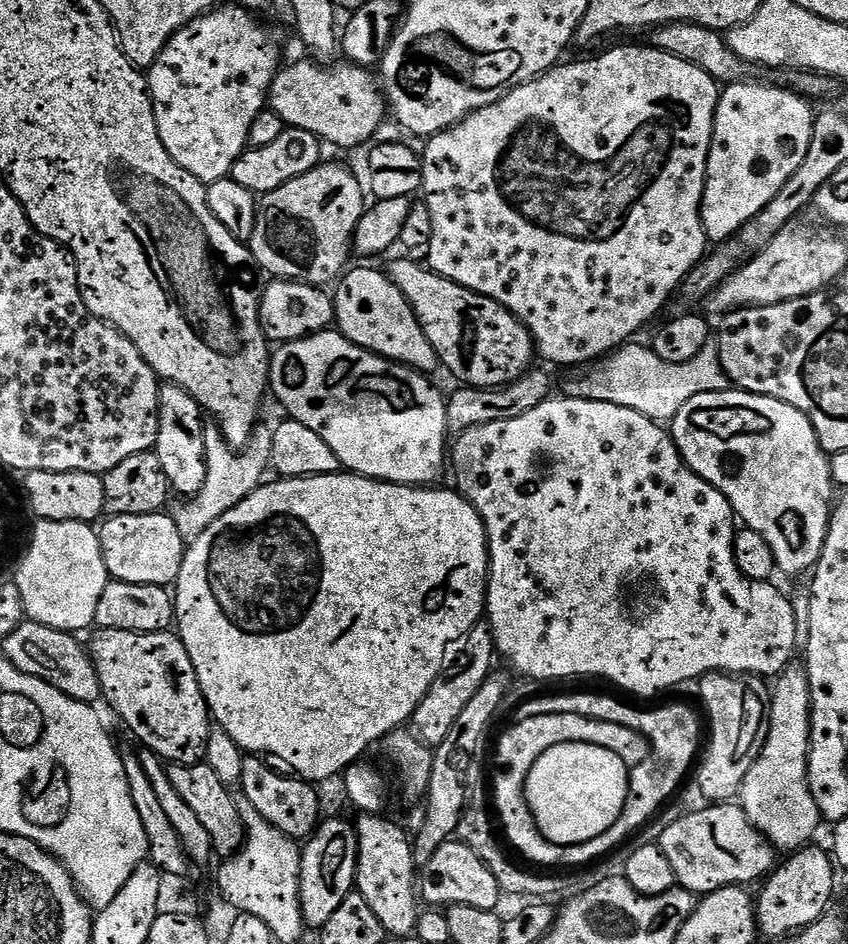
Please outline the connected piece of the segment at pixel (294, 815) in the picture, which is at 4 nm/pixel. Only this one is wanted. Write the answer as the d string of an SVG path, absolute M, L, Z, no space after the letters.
M256 754L245 755L242 762L242 774L238 785L239 791L266 818L266 822L273 824L282 834L292 837L297 842L307 841L321 823L320 796L315 792L309 781L301 780L295 775L283 776L275 772L267 759Z

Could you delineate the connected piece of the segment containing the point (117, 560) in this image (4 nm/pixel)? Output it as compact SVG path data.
M158 511L137 516L108 516L99 525L102 558L111 579L131 584L153 584L159 588L175 585L182 570L186 538L178 530L175 515L164 515L163 511Z

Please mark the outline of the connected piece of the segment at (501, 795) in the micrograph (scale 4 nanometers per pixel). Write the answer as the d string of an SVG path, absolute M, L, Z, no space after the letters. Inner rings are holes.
M538 714L525 720L517 719L513 728L508 728L500 736L496 744L496 773L490 780L490 800L494 805L494 816L504 823L503 839L513 844L524 856L529 856L536 864L588 864L595 856L604 856L611 848L616 848L631 832L636 832L664 803L677 795L678 789L668 784L662 792L660 788L648 790L646 784L628 782L628 797L624 803L622 814L598 838L585 844L552 844L542 835L532 819L532 811L528 805L528 795L524 786L538 758L559 744L589 744L602 746L602 750L610 750L622 758L629 766L641 764L648 759L650 741L638 730L630 730L630 726L622 726L618 722L586 718L582 714ZM496 803L496 804L495 804ZM500 819L500 820L499 820Z

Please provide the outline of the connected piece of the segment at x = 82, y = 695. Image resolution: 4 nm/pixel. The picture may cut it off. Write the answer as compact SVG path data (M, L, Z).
M26 618L17 628L10 630L10 634L3 636L2 654L13 666L22 670L22 674L42 678L42 682L54 686L54 690L62 690L62 694L83 704L95 705L101 699L98 672L94 670L87 647L76 640L79 639L73 633L42 626Z

